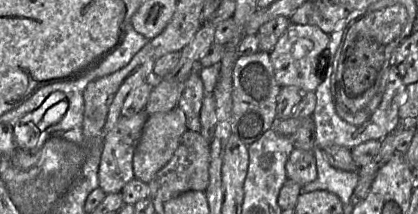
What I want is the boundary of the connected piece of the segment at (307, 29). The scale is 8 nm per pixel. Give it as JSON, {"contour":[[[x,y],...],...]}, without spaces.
{"contour":[[[290,24],[278,39],[270,52],[276,81],[280,87],[296,86],[302,93],[315,92],[322,81],[322,77],[315,79],[318,66],[322,67],[322,75],[328,69],[330,59],[334,60],[335,54],[329,50],[330,36],[314,25]]]}

